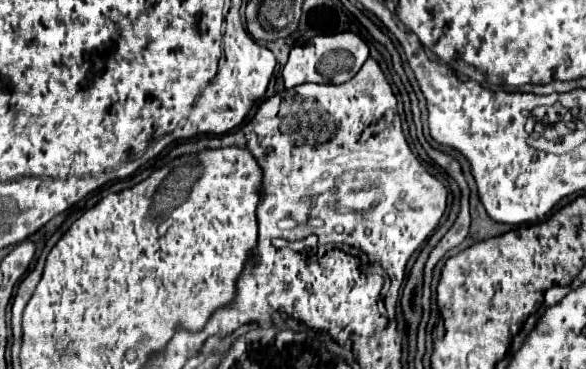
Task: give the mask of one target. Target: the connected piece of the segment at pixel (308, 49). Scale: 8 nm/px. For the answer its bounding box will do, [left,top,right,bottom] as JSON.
[283,31,369,89]

